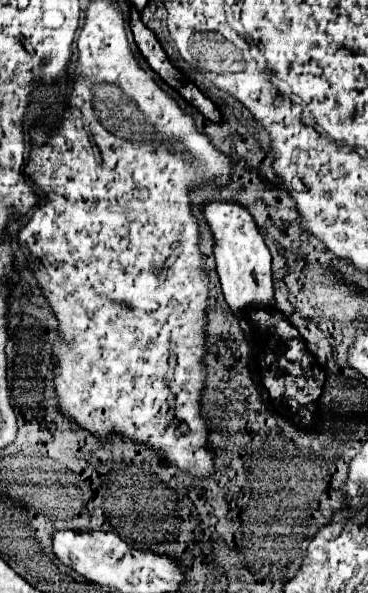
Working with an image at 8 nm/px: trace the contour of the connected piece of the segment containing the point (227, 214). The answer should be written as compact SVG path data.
M209 200L201 206L201 212L213 234L213 242L215 242L213 252L215 252L217 274L221 280L221 290L233 312L241 318L243 308L275 304L273 280L271 280L271 254L249 210L235 200L227 200L227 202Z

